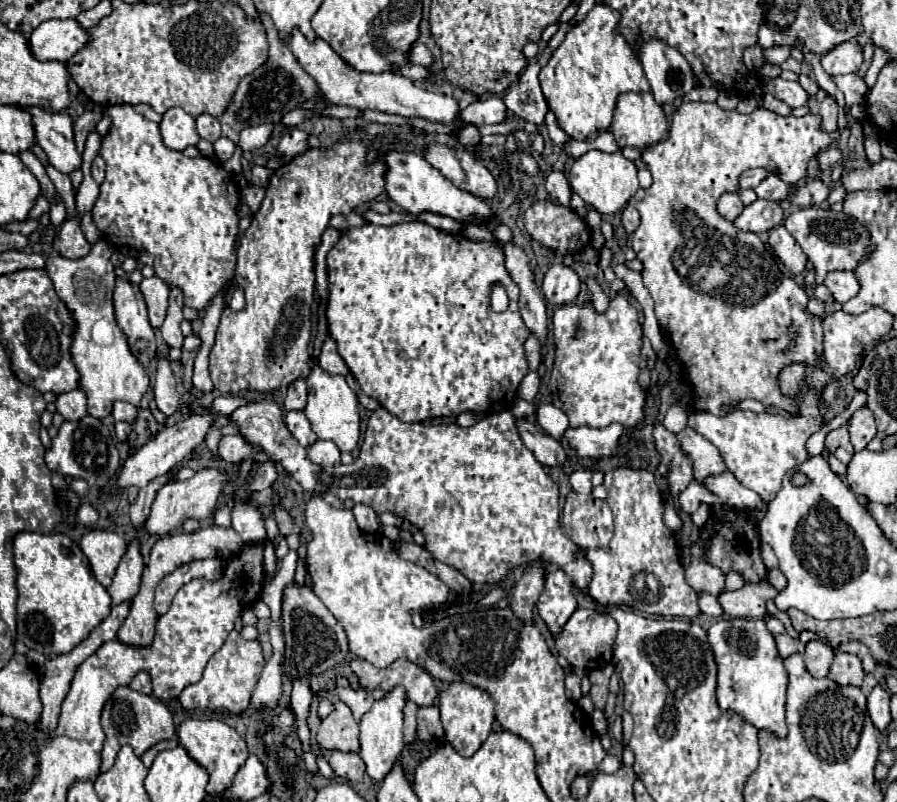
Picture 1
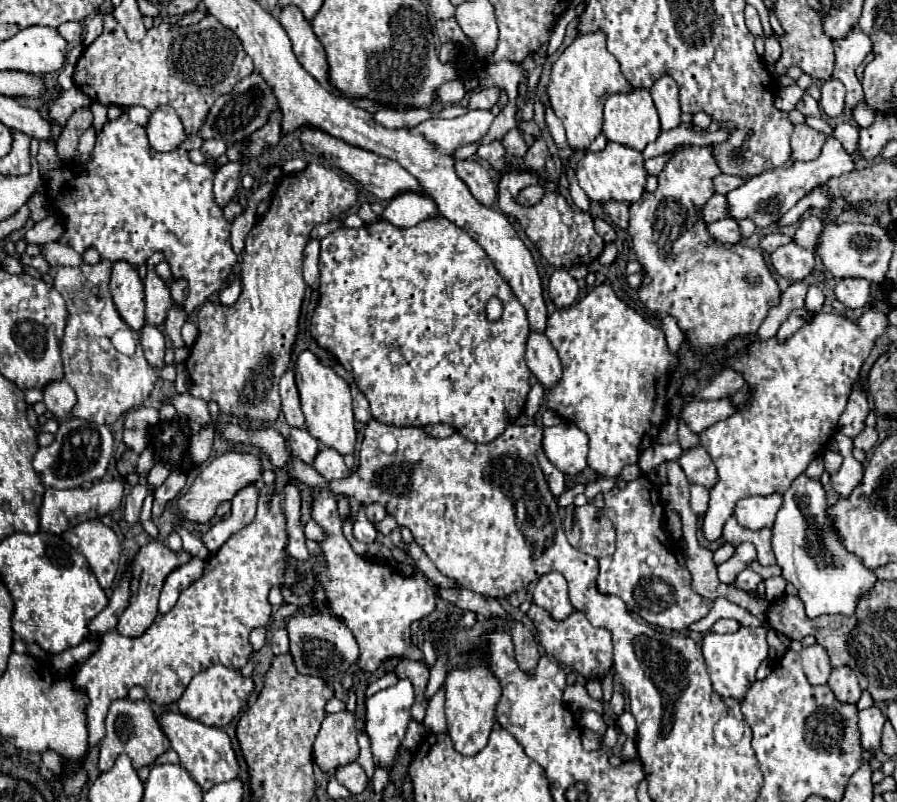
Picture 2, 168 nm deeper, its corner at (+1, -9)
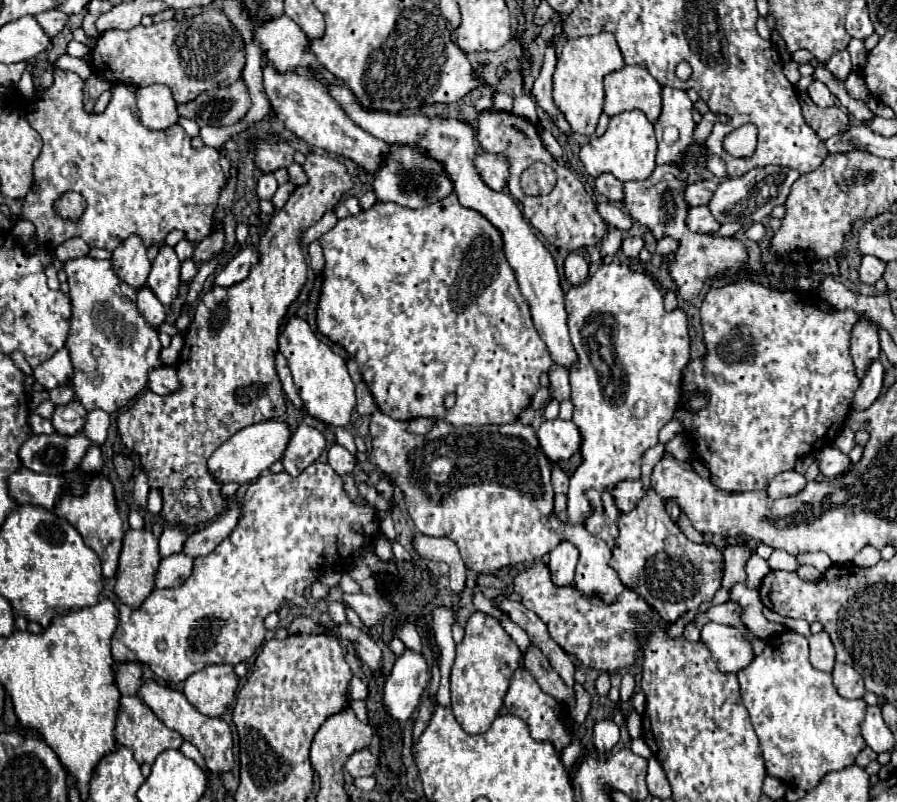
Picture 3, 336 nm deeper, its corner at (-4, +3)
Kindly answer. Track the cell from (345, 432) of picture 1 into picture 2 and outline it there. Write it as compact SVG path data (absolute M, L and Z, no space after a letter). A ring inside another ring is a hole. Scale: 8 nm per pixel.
M305 351L295 361L295 381L301 397L301 409L305 413L307 431L321 441L325 447L339 451L341 455L355 451L355 419L349 385L335 375L331 367L325 367L317 361L311 351Z

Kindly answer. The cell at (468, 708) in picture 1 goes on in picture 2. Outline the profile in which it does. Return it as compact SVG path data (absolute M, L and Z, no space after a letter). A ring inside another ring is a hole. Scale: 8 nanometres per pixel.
M487 667L473 669L455 669L447 675L445 681L445 715L447 715L447 733L453 741L453 747L461 755L477 755L489 739L489 733L495 723L495 707L501 697L499 681L489 673Z

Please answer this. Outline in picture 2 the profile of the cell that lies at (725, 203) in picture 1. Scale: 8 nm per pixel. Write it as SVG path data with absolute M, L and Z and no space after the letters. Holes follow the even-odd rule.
M715 193L707 205L703 207L703 219L705 223L715 223L719 219L729 219L731 215L727 215L727 197Z

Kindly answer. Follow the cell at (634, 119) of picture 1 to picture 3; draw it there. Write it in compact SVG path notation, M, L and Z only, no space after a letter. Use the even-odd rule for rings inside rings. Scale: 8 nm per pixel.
M624 65L622 69L604 77L606 105L604 113L614 117L622 111L640 109L654 123L662 111L662 87L640 65Z

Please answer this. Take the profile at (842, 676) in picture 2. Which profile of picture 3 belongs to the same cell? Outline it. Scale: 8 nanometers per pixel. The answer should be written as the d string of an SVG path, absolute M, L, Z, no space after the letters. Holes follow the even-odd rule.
M836 663L834 671L832 671L832 677L834 677L834 687L836 687L836 691L842 697L846 697L846 699L860 699L860 697L864 697L864 693L866 693L864 681L850 665Z

